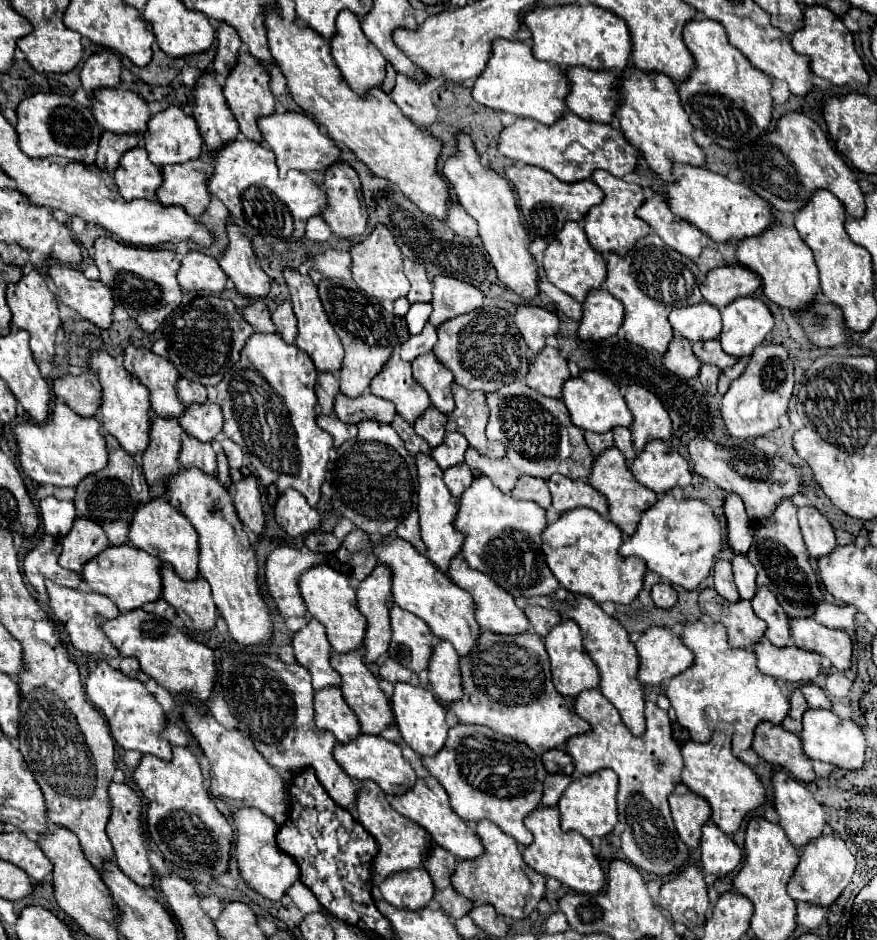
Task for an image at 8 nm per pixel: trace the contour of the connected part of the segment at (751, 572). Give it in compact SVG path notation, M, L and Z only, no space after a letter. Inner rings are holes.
M735 554L733 560L733 580L737 584L739 596L743 600L751 600L751 596L755 594L755 566L749 562L747 554Z

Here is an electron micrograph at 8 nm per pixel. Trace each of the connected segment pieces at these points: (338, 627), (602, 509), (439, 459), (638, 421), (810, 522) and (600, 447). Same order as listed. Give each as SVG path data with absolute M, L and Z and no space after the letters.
M327 564L311 566L299 578L299 592L305 600L309 614L325 626L327 638L329 638L335 652L351 652L357 646L361 646L363 636L365 636L365 618L357 610L355 588L351 586L351 582L345 574L333 570Z
M555 474L547 480L549 492L553 496L553 508L561 514L573 508L591 508L599 512L603 518L609 516L607 510L607 498L597 492L589 482L585 480L571 480L561 474Z
M445 432L443 442L431 450L431 456L435 458L435 462L439 464L441 470L461 464L463 462L463 454L467 450L467 438L459 432Z
M631 384L625 392L625 402L633 414L631 422L631 438L637 450L653 440L667 440L671 436L671 418L659 398L639 384Z
M801 506L797 510L797 518L811 558L827 556L835 548L835 532L827 518L811 506Z
M583 432L585 434L585 440L591 448L591 452L595 456L599 456L605 448L611 448L613 446L613 432L603 432L603 434L597 434L597 432Z

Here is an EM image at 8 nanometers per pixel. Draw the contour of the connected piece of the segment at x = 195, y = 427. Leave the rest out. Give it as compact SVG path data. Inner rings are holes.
M215 402L191 404L179 418L179 424L189 436L195 436L201 442L211 442L221 434L223 414Z

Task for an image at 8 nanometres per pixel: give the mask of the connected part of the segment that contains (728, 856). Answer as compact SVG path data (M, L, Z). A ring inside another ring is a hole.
M711 820L703 826L701 836L701 862L705 874L725 876L737 868L741 862L741 850L731 840L731 836L723 834Z

